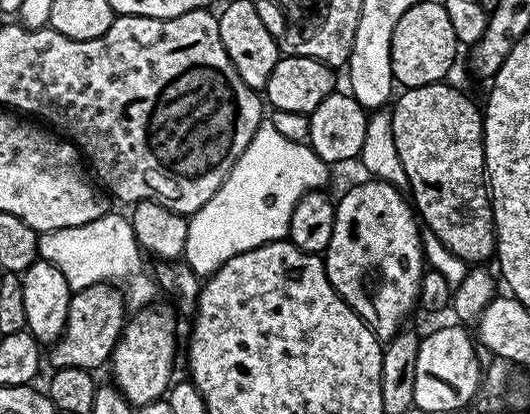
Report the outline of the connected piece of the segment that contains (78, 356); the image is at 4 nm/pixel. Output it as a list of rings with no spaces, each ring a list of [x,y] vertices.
[[[101,284],[98,286],[91,286],[90,288],[82,288],[75,291],[70,300],[70,312],[66,316],[66,328],[62,337],[51,343],[49,352],[47,351],[46,358],[53,363],[51,364],[55,369],[62,368],[82,368],[83,370],[91,370],[93,372],[99,371],[99,366],[111,359],[114,348],[117,342],[120,341],[120,333],[124,331],[124,324],[126,321],[126,313],[124,314],[124,306],[126,307],[126,298],[123,293],[119,294],[119,289],[113,288],[108,284]]]

